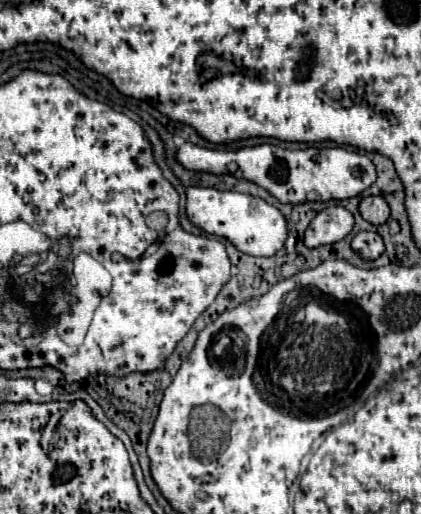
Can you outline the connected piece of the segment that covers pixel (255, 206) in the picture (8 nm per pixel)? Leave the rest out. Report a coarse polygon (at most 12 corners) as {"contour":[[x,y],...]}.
{"contour":[[186,189],[186,215],[238,251],[270,257],[288,227],[246,193]]}

